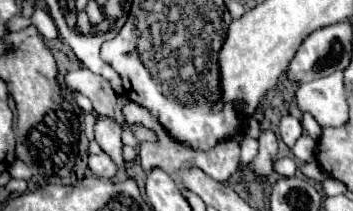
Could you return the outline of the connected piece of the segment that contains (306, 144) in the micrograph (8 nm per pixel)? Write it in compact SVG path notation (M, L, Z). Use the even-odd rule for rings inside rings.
M303 133L291 151L293 151L295 159L307 163L307 161L315 161L315 145L317 145L317 141L313 141L307 133Z

